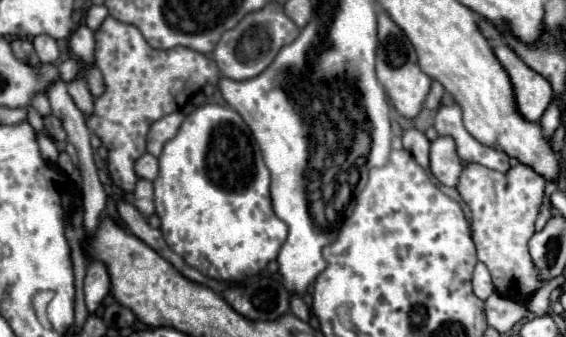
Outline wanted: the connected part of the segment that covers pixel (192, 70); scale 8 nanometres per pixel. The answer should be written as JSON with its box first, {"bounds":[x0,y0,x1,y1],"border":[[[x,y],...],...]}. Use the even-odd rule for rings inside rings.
{"bounds":[86,16,220,192],"border":[[[106,16],[106,20],[100,24],[100,28],[94,34],[96,34],[96,62],[94,64],[100,68],[106,88],[104,88],[102,96],[94,98],[94,110],[86,118],[86,126],[108,148],[108,172],[110,172],[112,182],[118,188],[132,192],[138,182],[138,176],[134,174],[134,162],[146,152],[146,136],[148,136],[150,124],[170,112],[180,110],[206,84],[216,86],[220,82],[220,70],[214,60],[210,60],[208,56],[204,56],[200,52],[184,48],[184,46],[176,46],[172,50],[154,50],[142,38],[142,34],[136,26],[124,24],[124,22],[116,20],[114,16]]]}

